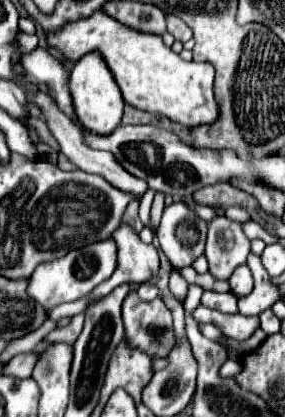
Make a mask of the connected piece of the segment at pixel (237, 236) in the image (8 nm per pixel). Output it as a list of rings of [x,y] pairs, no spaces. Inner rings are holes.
[[[225,216],[211,220],[205,256],[209,260],[209,272],[217,280],[227,280],[249,256],[249,238],[243,234],[241,224],[227,220]]]

